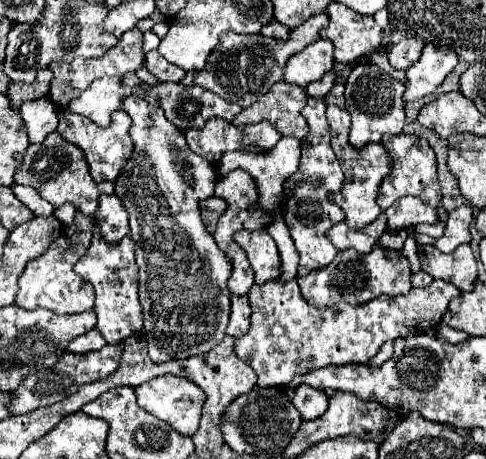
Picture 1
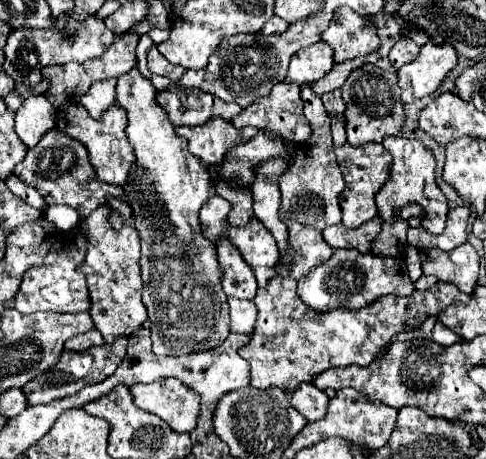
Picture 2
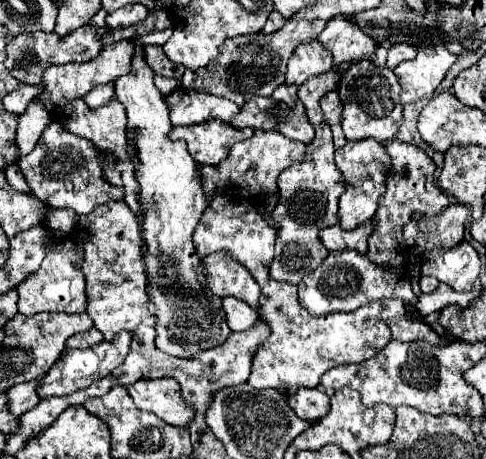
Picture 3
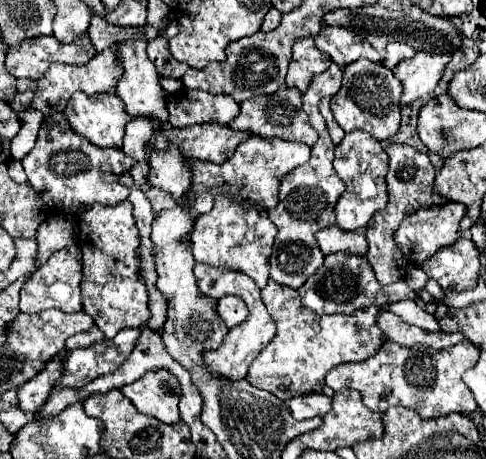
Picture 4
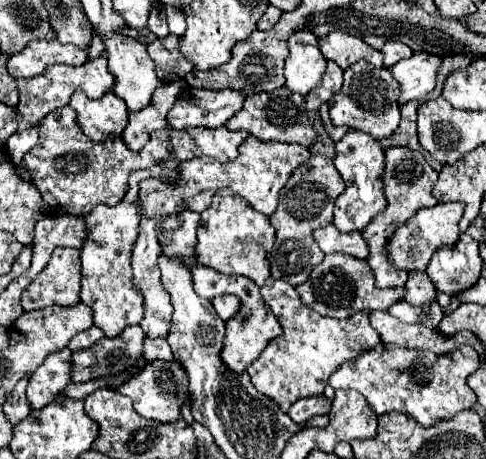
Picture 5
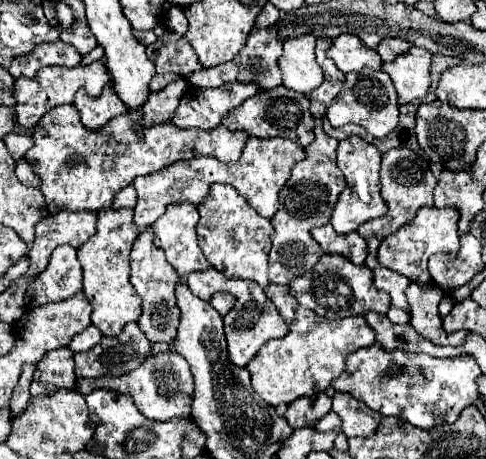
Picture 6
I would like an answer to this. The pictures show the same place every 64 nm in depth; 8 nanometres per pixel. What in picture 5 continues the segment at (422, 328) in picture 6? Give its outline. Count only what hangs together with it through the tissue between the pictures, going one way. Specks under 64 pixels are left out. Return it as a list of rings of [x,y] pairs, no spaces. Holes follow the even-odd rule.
[[[408,272],[406,300],[414,306],[424,306],[430,304],[432,298],[436,298],[436,288],[432,280],[428,280],[424,272]]]

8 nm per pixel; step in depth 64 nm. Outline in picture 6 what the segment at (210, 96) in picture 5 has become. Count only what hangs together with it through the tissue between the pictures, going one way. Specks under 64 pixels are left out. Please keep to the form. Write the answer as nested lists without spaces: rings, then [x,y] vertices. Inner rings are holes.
[[[224,84],[220,88],[194,88],[190,86],[180,100],[180,106],[176,108],[174,116],[172,116],[172,124],[176,124],[178,128],[202,128],[202,130],[210,130],[220,126],[222,118],[232,110],[238,108],[246,98],[254,96],[258,92],[258,88],[254,84]]]

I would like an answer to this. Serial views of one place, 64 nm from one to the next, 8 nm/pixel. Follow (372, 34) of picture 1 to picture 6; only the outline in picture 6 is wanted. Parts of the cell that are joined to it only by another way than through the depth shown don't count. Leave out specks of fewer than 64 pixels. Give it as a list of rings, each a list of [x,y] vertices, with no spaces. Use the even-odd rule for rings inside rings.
[[[340,34],[332,38],[328,56],[342,72],[360,72],[364,66],[372,70],[380,70],[382,66],[380,54],[368,48],[358,36],[352,36],[352,34]]]

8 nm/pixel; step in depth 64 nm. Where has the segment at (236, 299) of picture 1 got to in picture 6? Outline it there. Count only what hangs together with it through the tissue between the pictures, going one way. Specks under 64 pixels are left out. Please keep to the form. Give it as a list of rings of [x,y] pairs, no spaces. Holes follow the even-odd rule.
[[[218,292],[218,294],[214,294],[212,296],[212,300],[210,300],[210,304],[220,312],[220,316],[226,316],[232,308],[234,308],[234,304],[236,304],[236,298],[232,296],[232,294],[226,294],[226,292]]]

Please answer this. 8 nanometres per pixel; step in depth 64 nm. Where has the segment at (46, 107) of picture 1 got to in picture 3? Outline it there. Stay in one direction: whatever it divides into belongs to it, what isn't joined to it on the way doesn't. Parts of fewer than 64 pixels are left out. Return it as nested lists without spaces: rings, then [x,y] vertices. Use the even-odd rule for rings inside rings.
[[[30,100],[28,108],[18,114],[18,130],[16,130],[16,144],[20,148],[20,156],[26,156],[28,152],[32,152],[32,148],[36,146],[40,134],[44,132],[44,128],[52,122],[52,116],[48,112],[48,108],[44,108],[44,104],[40,104],[40,100]]]

